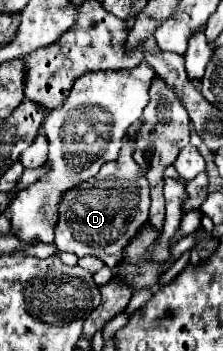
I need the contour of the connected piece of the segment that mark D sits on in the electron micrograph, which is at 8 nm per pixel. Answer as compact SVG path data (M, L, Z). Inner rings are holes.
M129 142L123 144L119 158L115 162L107 162L101 166L99 174L91 180L85 180L77 184L77 188L71 188L61 194L59 206L57 206L59 222L55 224L55 246L61 252L73 252L75 256L83 258L87 254L101 258L111 270L119 262L123 246L129 242L129 238L147 222L149 218L149 184L139 172L139 166L133 160L133 148Z

